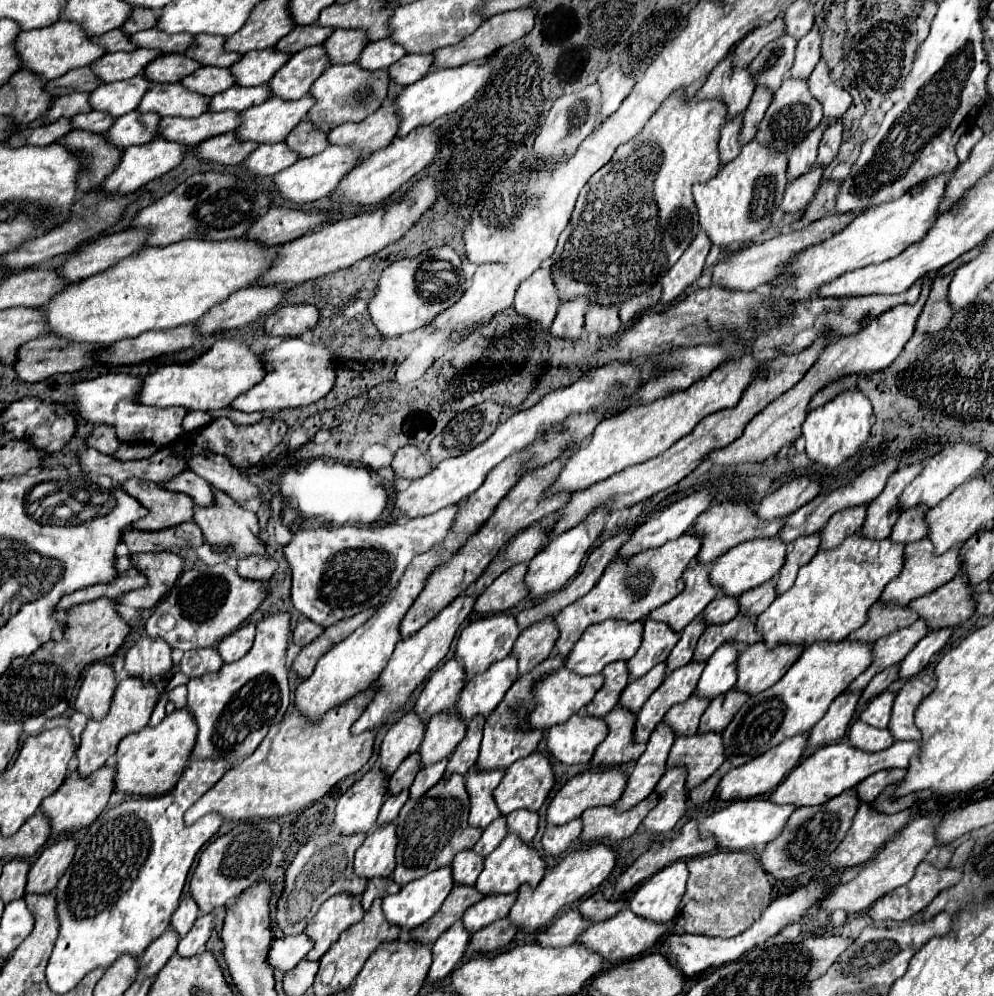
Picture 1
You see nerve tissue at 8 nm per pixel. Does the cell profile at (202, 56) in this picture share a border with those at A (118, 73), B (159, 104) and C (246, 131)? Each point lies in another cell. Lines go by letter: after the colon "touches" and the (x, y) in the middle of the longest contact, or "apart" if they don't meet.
A: apart
B: apart
C: apart

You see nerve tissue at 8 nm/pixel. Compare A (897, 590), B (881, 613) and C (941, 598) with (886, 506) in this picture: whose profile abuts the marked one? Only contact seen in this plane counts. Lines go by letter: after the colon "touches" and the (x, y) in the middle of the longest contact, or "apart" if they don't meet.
A: apart
B: apart
C: apart

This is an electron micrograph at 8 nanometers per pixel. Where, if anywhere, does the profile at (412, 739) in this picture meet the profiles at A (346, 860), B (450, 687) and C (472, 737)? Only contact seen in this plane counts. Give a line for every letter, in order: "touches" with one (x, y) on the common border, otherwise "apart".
A: apart
B: touches (419, 716)
C: apart

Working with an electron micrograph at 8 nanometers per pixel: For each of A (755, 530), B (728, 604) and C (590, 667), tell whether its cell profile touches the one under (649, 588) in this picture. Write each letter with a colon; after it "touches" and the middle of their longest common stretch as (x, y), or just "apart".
A: touches (699, 542)
B: apart
C: touches (600, 622)

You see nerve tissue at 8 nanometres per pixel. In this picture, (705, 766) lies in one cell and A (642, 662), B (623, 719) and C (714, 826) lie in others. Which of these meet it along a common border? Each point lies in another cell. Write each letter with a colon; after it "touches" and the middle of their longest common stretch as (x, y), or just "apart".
A: apart
B: apart
C: apart

